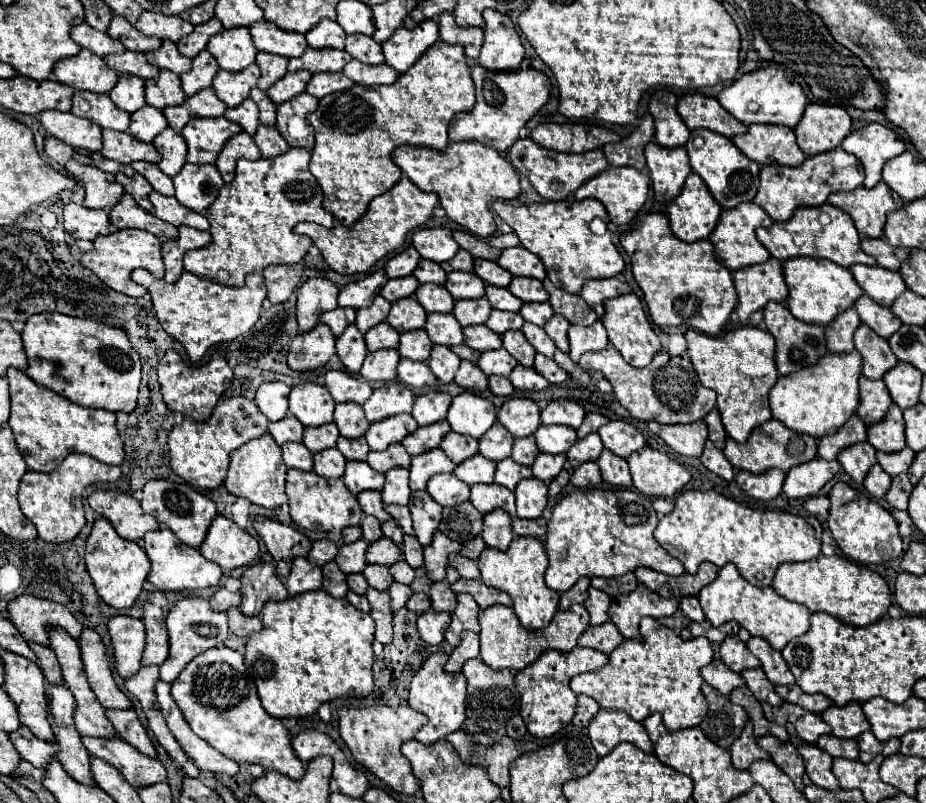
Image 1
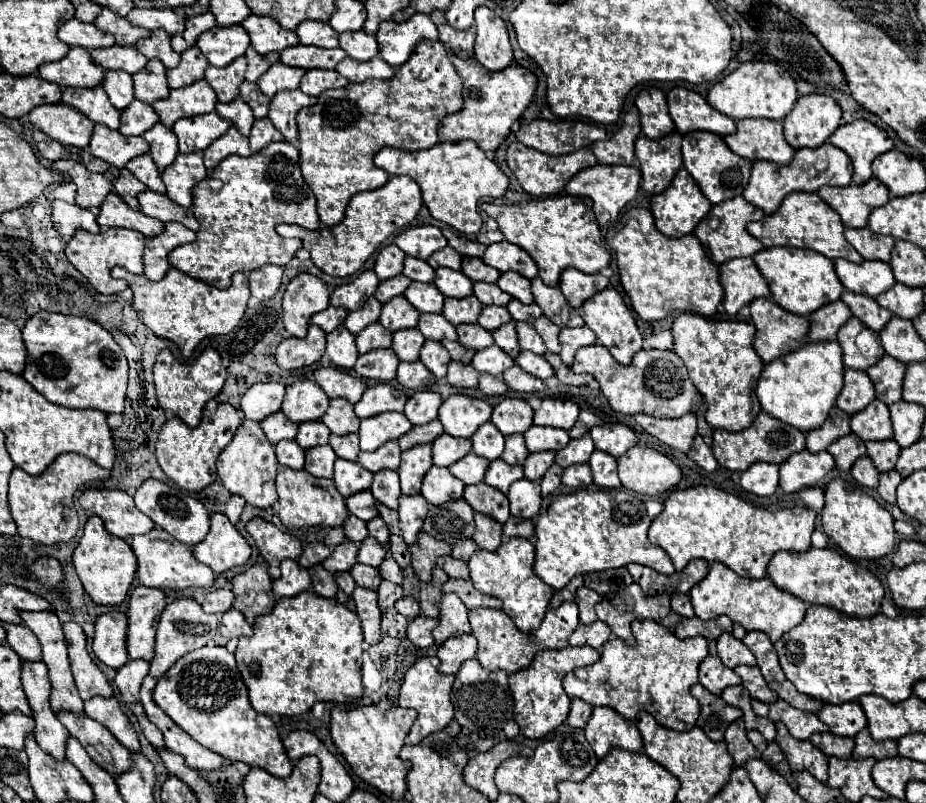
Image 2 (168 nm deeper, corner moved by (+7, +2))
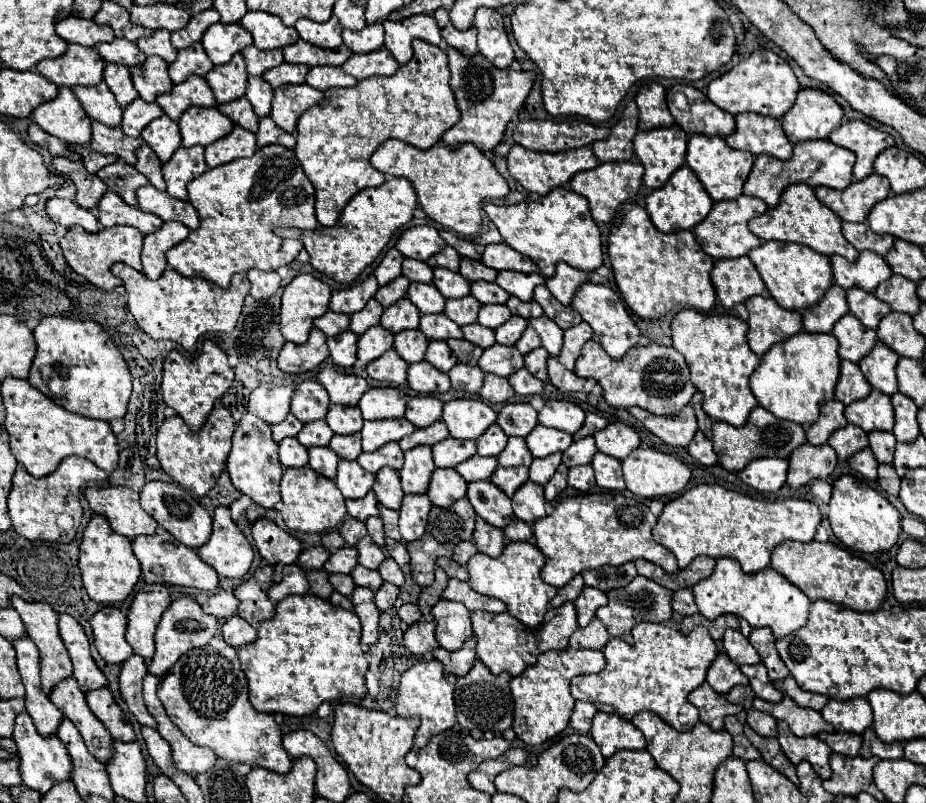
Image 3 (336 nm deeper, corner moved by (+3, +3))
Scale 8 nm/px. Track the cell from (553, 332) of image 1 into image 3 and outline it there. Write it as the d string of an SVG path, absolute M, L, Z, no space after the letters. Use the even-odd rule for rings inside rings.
M540 316L540 318L530 318L528 320L530 326L538 332L540 340L542 340L542 346L552 354L552 356L558 356L560 348L562 348L562 328L550 320L548 316Z

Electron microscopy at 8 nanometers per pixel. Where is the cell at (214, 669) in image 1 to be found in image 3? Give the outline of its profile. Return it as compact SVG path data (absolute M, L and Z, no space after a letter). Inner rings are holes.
M220 644L214 648L194 648L170 668L158 686L158 698L170 720L194 744L212 748L228 762L262 766L276 774L288 774L292 760L282 746L282 732L272 714L256 712L248 700L248 682L240 668L236 648Z

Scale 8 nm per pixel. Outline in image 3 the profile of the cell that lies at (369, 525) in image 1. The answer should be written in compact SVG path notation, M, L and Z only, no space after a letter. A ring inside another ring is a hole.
M346 516L346 520L342 522L342 528L340 528L340 534L344 536L348 546L356 546L358 540L362 536L366 536L366 524L356 520L356 518L352 518L352 516Z

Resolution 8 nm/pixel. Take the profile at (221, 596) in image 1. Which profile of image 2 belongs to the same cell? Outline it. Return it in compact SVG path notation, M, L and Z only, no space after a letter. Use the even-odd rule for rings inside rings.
M216 589L212 593L206 595L204 603L202 603L202 609L206 613L216 613L216 615L222 615L226 613L234 603L234 593L228 591L228 589Z

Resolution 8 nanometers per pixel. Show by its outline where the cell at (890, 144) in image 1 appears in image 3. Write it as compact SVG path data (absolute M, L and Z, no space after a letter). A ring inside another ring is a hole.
M844 120L832 134L830 142L848 148L856 154L854 164L854 178L862 180L874 172L872 164L876 156L894 146L894 138L862 120Z

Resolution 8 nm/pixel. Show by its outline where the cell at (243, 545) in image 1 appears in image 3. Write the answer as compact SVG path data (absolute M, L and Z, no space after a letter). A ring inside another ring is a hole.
M226 506L216 508L212 536L198 548L198 556L210 564L220 578L242 578L250 570L254 550L240 528L232 522Z

